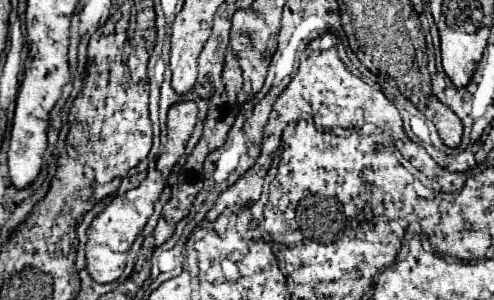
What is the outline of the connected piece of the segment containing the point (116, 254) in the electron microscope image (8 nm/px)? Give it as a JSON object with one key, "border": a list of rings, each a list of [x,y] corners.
{"border":[[[157,169],[159,179],[149,183],[149,179],[145,179],[139,187],[117,195],[89,225],[87,229],[87,273],[97,281],[97,283],[111,283],[115,279],[119,279],[119,275],[125,269],[125,261],[127,261],[127,251],[133,245],[135,237],[141,233],[141,229],[145,227],[147,219],[153,215],[153,207],[155,201],[159,201],[159,195],[165,187],[165,175],[163,169]]]}

